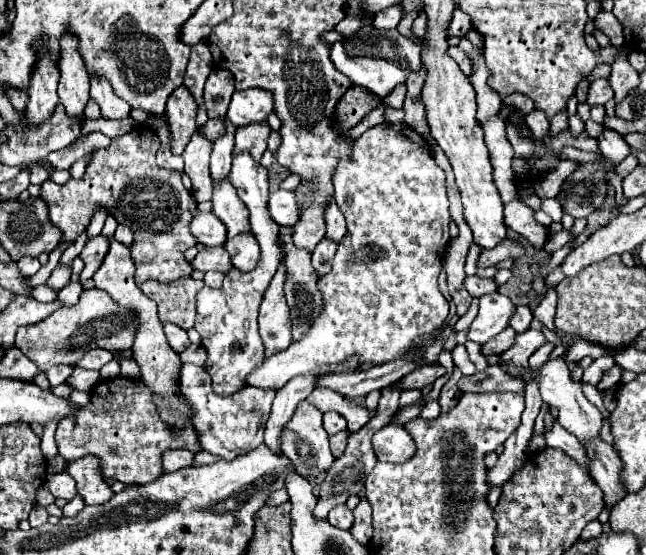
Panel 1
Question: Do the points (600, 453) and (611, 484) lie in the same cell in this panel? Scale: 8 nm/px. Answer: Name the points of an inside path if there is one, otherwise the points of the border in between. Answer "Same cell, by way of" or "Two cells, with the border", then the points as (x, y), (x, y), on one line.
Same cell, by way of (611, 471)

